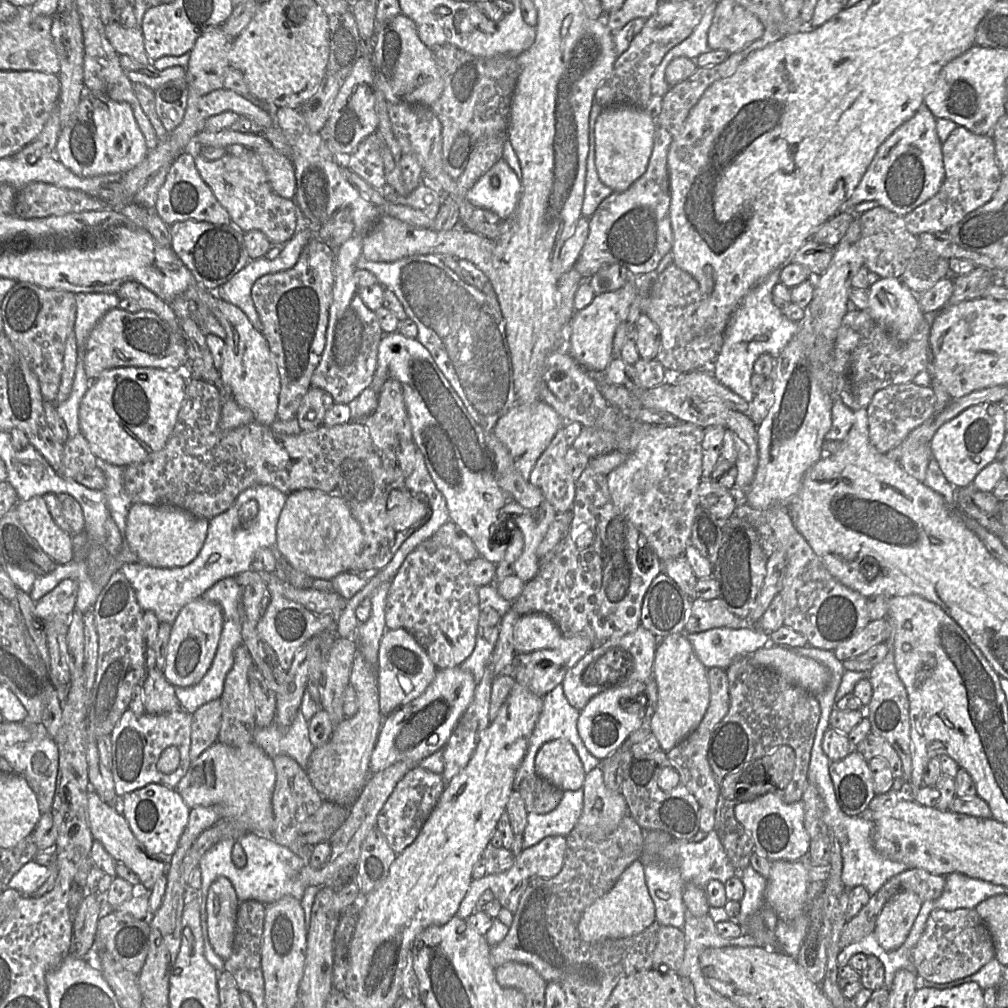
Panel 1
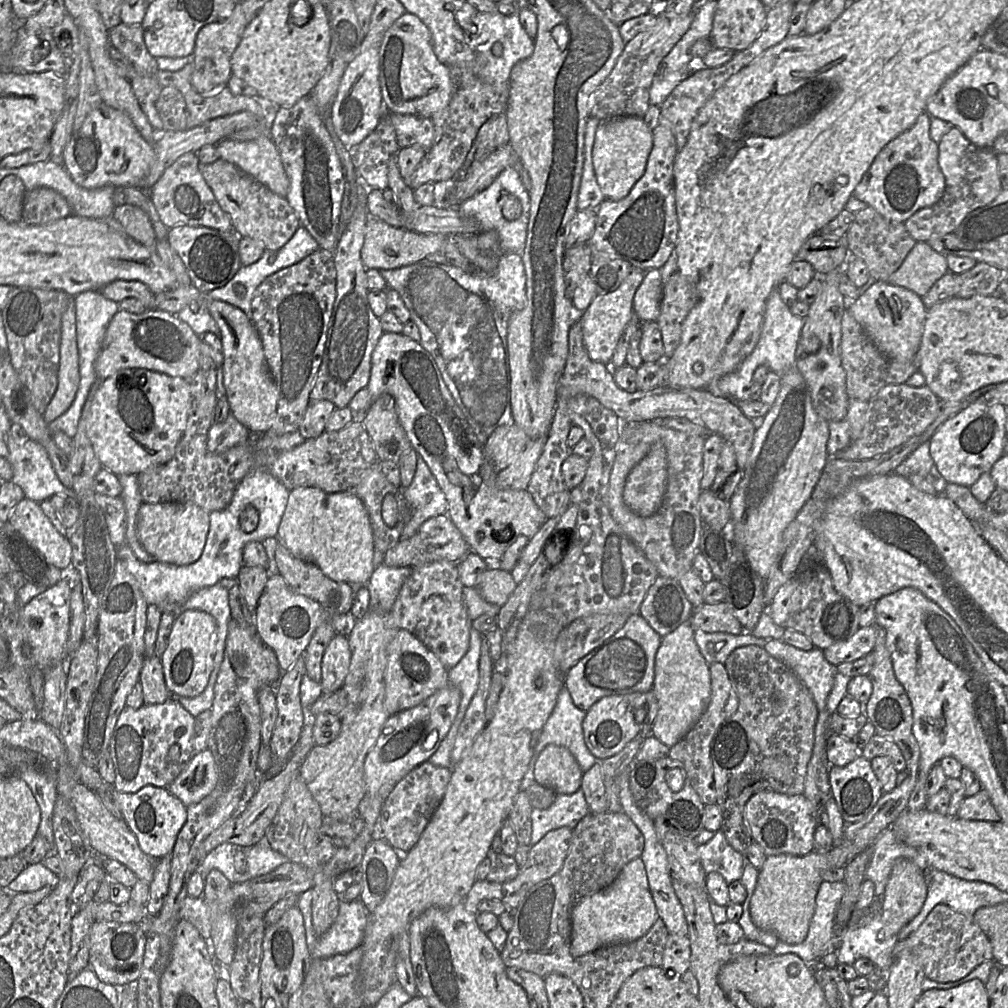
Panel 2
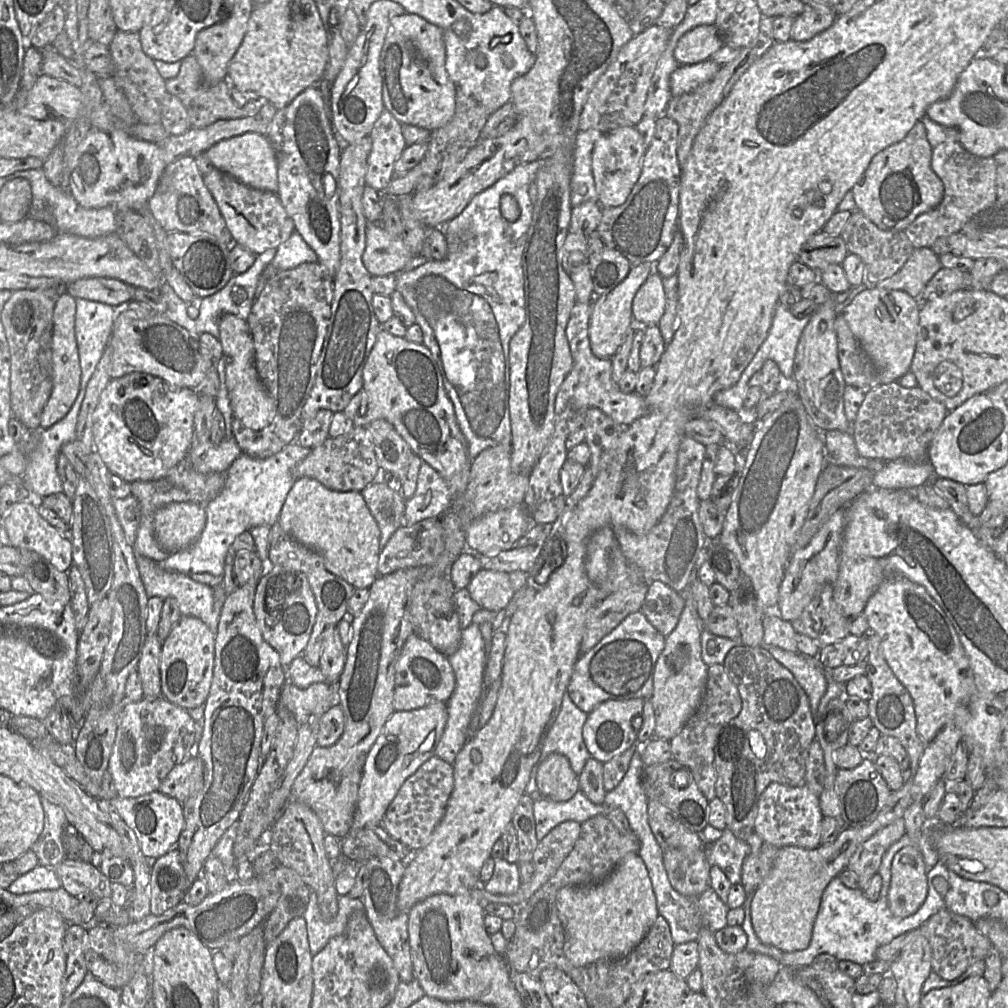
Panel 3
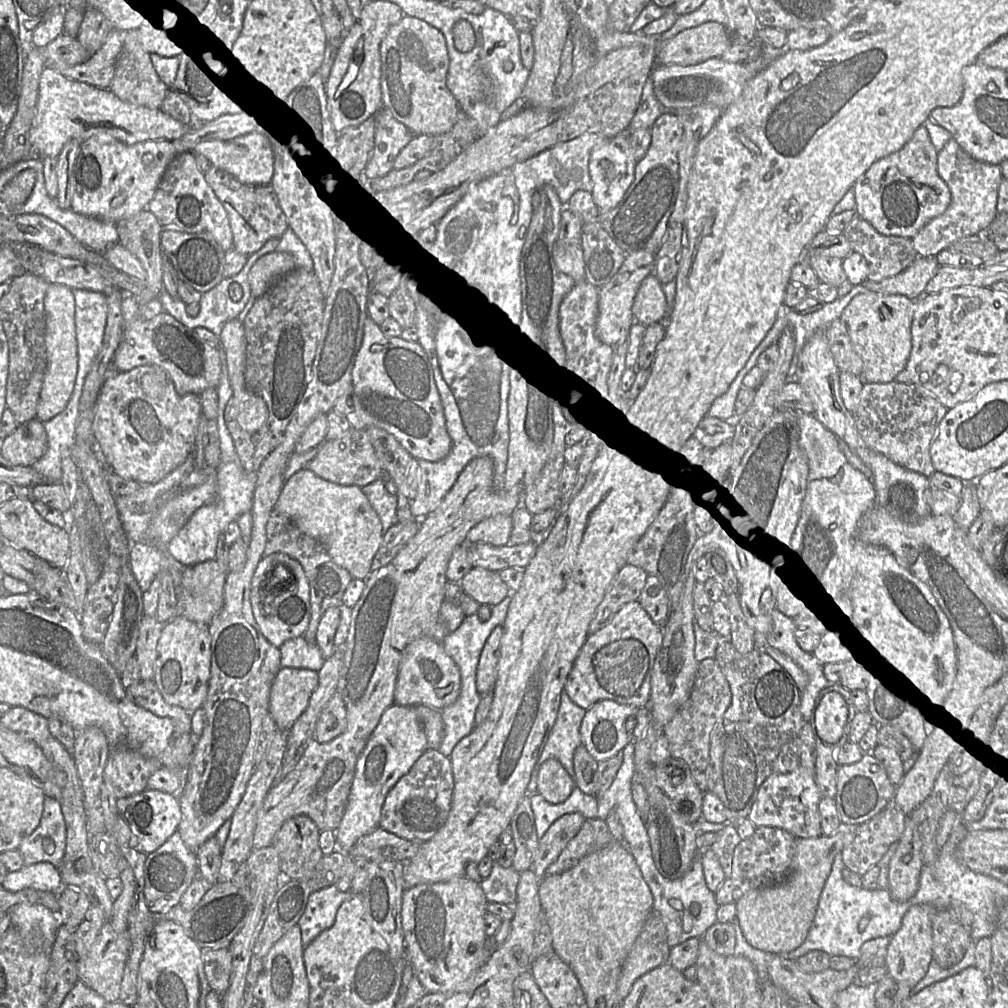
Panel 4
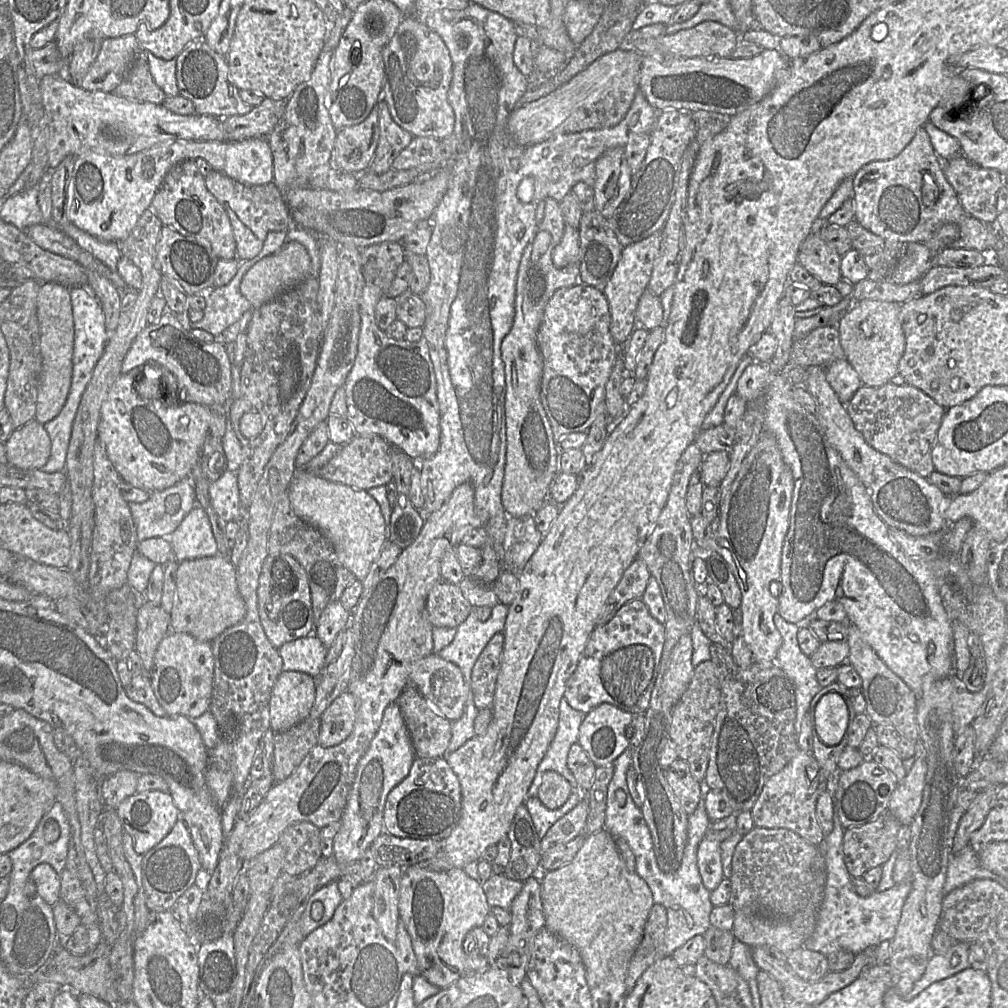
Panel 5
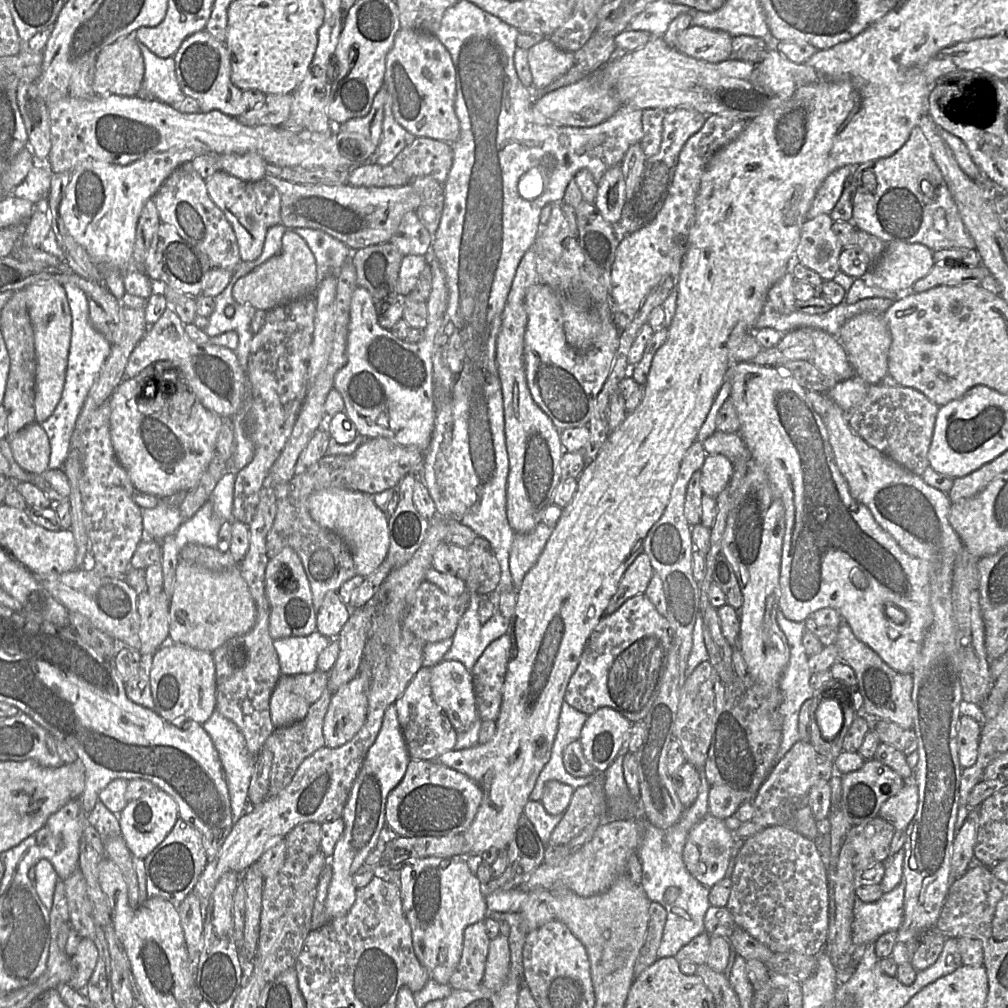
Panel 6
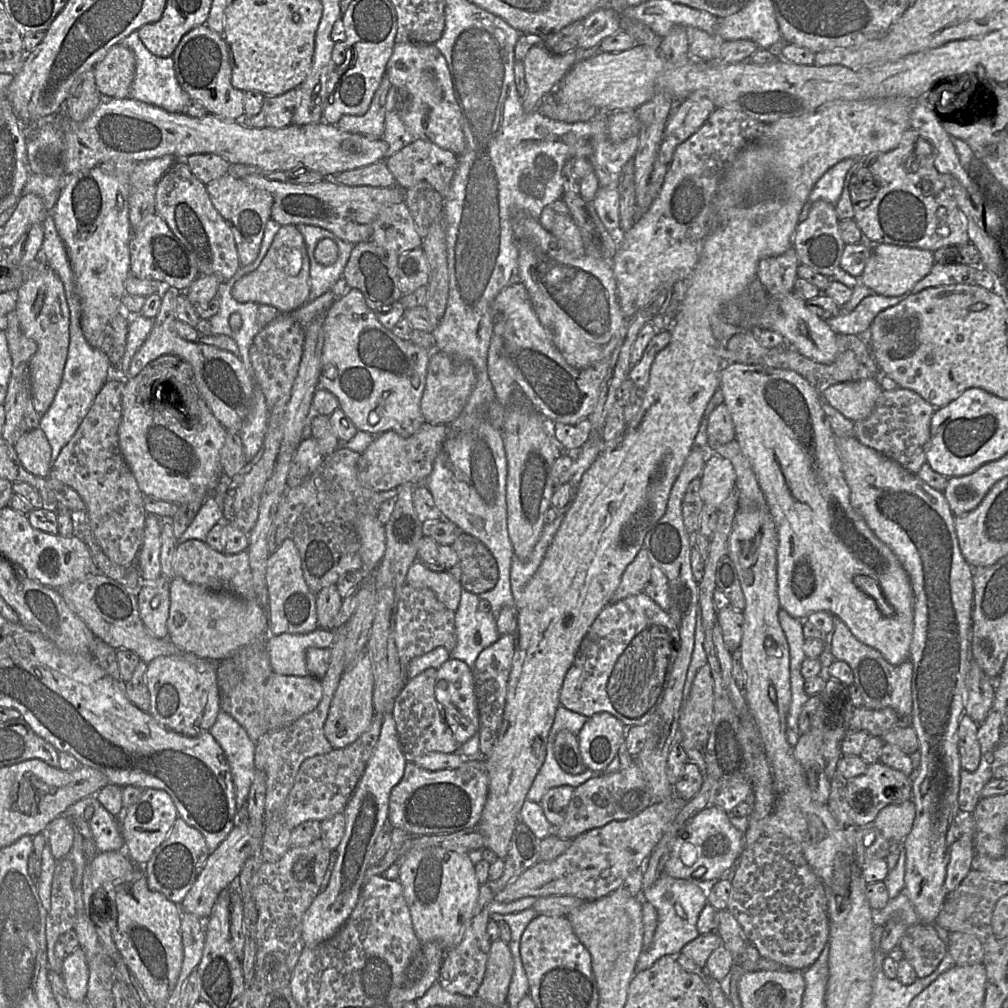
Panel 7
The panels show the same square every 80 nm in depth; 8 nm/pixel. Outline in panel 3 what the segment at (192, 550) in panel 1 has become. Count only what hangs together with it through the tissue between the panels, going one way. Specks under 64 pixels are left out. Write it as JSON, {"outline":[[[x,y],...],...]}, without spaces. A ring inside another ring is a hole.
{"outline":[[[193,502],[169,503],[159,508],[154,516],[155,537],[168,553],[190,547],[206,524],[203,505]]]}

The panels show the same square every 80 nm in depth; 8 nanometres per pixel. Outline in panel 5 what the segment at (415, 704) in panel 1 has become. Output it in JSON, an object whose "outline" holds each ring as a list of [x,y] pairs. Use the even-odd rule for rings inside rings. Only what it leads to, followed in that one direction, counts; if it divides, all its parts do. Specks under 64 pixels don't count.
{"outline":[[[395,701],[384,710],[380,727],[359,760],[340,828],[333,842],[333,856],[339,863],[358,862],[381,834],[388,793],[407,777],[415,757],[406,724]]]}

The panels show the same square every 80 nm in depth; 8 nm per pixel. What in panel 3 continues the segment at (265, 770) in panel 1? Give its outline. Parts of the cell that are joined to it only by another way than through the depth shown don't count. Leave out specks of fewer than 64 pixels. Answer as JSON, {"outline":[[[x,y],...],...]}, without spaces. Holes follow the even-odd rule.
{"outline":[[[194,755],[176,765],[162,781],[159,790],[184,802],[201,788],[203,777],[203,762]]]}

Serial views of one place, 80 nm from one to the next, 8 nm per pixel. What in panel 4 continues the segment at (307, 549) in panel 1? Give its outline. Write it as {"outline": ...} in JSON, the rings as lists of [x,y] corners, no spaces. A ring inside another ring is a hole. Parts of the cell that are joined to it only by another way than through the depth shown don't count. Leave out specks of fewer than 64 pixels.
{"outline":[[[305,468],[285,481],[276,504],[276,511],[287,516],[305,535],[315,539],[331,559],[347,570],[353,579],[366,580],[370,575],[372,560],[383,540],[382,524],[367,497],[358,486],[343,486],[324,480]]]}

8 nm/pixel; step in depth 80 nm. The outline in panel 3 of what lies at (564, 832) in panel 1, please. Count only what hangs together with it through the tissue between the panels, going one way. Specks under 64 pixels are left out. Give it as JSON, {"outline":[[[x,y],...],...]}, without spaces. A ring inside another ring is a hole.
{"outline":[[[578,790],[571,799],[561,802],[534,797],[533,814],[536,838],[541,841],[562,822],[575,821],[581,824],[589,818],[604,814],[604,806],[594,804]]]}

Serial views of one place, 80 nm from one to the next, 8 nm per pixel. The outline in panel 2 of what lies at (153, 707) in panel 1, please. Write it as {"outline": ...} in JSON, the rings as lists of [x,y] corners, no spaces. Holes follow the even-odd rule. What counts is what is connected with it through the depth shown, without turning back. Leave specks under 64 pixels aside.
{"outline":[[[156,655],[146,657],[140,672],[145,704],[161,704],[174,698],[166,686],[162,662]]]}

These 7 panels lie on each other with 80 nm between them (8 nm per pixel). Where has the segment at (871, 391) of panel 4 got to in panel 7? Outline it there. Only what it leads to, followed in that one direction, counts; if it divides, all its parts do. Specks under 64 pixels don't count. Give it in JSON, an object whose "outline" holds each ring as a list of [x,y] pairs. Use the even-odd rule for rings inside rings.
{"outline":[[[897,386],[894,390],[883,390],[871,414],[854,423],[854,436],[865,446],[899,463],[911,473],[917,474],[926,462],[926,451],[930,440],[930,423],[936,408],[916,392]]]}

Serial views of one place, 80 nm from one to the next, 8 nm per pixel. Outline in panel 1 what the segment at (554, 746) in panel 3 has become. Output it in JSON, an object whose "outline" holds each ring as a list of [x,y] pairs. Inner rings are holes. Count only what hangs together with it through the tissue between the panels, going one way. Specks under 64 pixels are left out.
{"outline":[[[562,684],[557,685],[552,691],[543,696],[543,707],[538,718],[537,724],[530,736],[527,750],[524,758],[516,772],[513,782],[513,790],[518,791],[521,781],[527,776],[534,773],[535,757],[540,747],[551,740],[565,739],[575,748],[582,764],[584,772],[587,774],[593,768],[599,765],[600,760],[594,757],[586,748],[577,729],[577,721],[580,711],[570,705],[568,702]]]}

